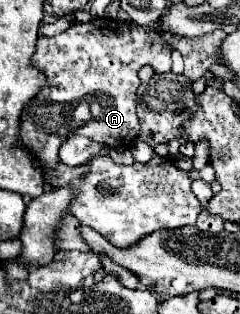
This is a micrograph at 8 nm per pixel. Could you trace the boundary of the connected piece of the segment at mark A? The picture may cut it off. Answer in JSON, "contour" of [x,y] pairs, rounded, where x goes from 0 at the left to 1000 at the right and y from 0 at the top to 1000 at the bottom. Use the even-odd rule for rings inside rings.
{"contour":[[[396,57],[354,76],[304,70],[288,96],[238,115],[163,108],[129,204],[188,236],[196,261],[88,357],[88,452],[196,535],[246,516],[246,465],[296,427],[354,433],[454,471],[538,471],[579,427],[563,357],[571,223],[629,204],[646,229],[713,229],[713,166],[713,140],[646,89],[596,89],[554,70],[504,76],[454,57]]]}

